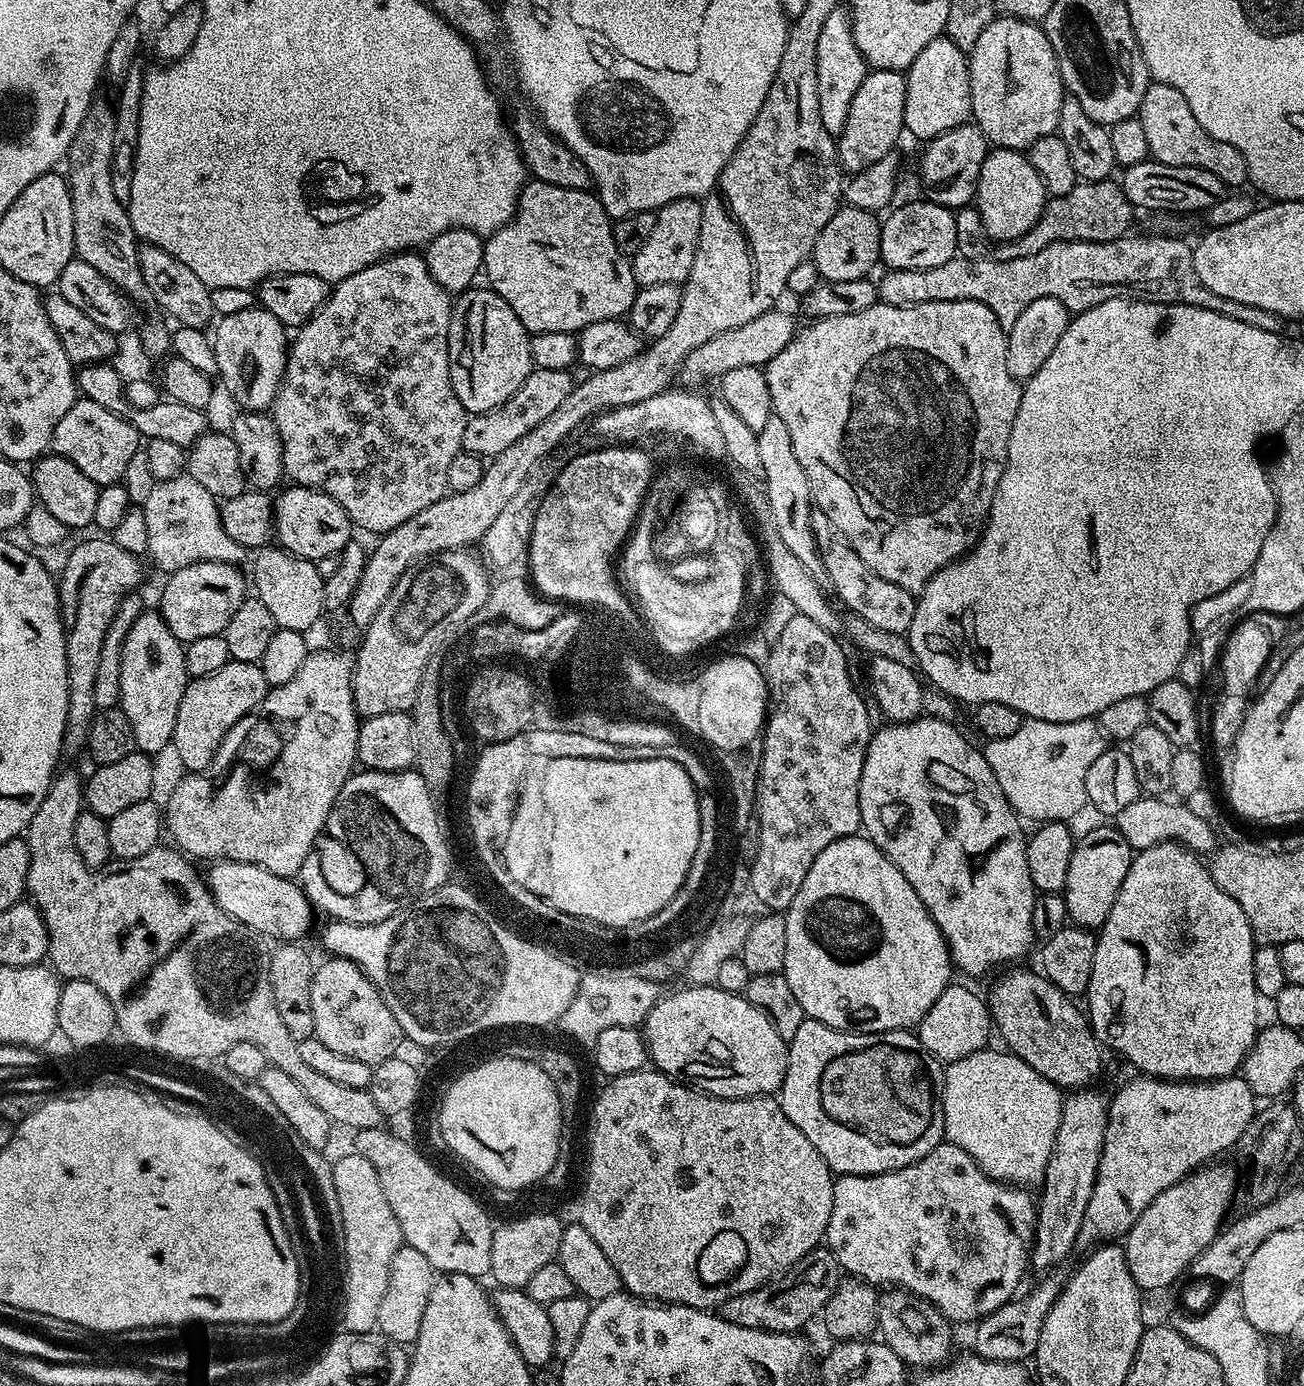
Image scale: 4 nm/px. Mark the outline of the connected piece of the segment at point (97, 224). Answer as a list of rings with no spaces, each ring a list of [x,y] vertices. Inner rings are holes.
[[[93,99],[88,107],[88,113],[66,157],[67,163],[72,163],[72,173],[67,173],[66,179],[72,190],[75,255],[82,262],[90,262],[90,266],[94,266],[102,278],[111,282],[129,300],[137,305],[147,305],[152,295],[146,286],[146,278],[142,278],[138,237],[130,226],[125,201],[112,185],[112,143],[116,114],[109,101],[107,104],[100,99]]]

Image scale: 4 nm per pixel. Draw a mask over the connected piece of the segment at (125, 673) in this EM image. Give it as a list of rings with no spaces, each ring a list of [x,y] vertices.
[[[145,610],[130,626],[126,634],[126,642],[122,646],[122,690],[118,707],[125,712],[133,728],[133,742],[139,751],[157,754],[172,743],[174,722],[178,714],[178,702],[182,702],[182,694],[186,690],[190,677],[184,661],[184,645],[174,634],[170,634],[170,626],[156,610]]]

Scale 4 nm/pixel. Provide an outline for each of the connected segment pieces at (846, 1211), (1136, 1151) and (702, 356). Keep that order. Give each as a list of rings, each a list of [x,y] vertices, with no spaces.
[[[941,1142],[930,1154],[926,1154],[918,1162],[910,1166],[900,1168],[896,1172],[883,1172],[877,1176],[842,1176],[835,1177],[832,1189],[834,1190],[834,1202],[830,1210],[830,1222],[824,1231],[826,1247],[832,1257],[840,1263],[841,1269],[849,1277],[857,1280],[865,1280],[873,1286],[895,1286],[904,1288],[923,1300],[929,1300],[947,1320],[971,1325],[979,1322],[994,1310],[1001,1308],[1017,1295],[1016,1287],[1024,1276],[1024,1267],[1029,1267],[1032,1246],[1036,1239],[1036,1217],[1038,1215],[1038,1204],[1031,1196],[1029,1189],[1024,1186],[1013,1186],[1002,1180],[992,1180],[974,1162],[966,1150],[947,1142]]]
[[[1143,1074],[1135,1078],[1137,1080],[1122,1085],[1116,1097],[1113,1095],[1108,1101],[1106,1138],[1098,1174],[1076,1239],[1076,1248],[1080,1250],[1091,1250],[1105,1242],[1127,1237],[1142,1210],[1146,1210],[1158,1194],[1170,1190],[1170,1186],[1182,1177],[1215,1161],[1219,1152],[1235,1149],[1258,1111],[1258,1098],[1240,1074],[1223,1076],[1221,1080],[1157,1080],[1155,1076]]]
[[[773,310],[753,318],[742,326],[726,328],[722,334],[710,338],[710,342],[702,342],[689,356],[685,357],[682,365],[685,385],[700,386],[703,380],[715,381],[730,370],[738,370],[738,366],[754,366],[763,368],[784,349],[796,336],[798,323],[788,312]]]

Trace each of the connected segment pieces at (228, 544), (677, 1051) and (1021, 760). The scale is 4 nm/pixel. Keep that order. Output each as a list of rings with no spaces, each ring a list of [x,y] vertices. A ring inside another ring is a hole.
[[[181,472],[169,479],[155,481],[152,486],[142,502],[141,509],[146,520],[148,535],[147,555],[155,561],[154,564],[158,569],[164,571],[164,574],[171,574],[200,561],[220,561],[237,566],[242,564],[248,556],[248,550],[234,542],[230,534],[227,534],[222,526],[219,503],[216,498],[192,476]]]
[[[715,986],[685,987],[678,989],[677,992],[670,993],[669,996],[668,993],[661,995],[660,1000],[657,1001],[648,1016],[643,1020],[642,1035],[644,1043],[648,1046],[648,1055],[655,1071],[663,1072],[665,1076],[671,1076],[672,1079],[681,1081],[693,1088],[698,1088],[701,1092],[706,1092],[710,1096],[725,1096],[728,1100],[744,1100],[748,1096],[766,1096],[779,1093],[788,1065],[788,1046],[786,1041],[778,1034],[778,1030],[774,1030],[770,1018],[766,1018],[766,1014],[762,1014],[762,1010],[758,1010],[750,1001],[745,1000],[743,995],[735,992],[727,992]]]
[[[1025,719],[1014,734],[987,741],[982,751],[1017,816],[1025,821],[1068,822],[1088,804],[1086,774],[1105,747],[1105,734],[1095,719]]]

